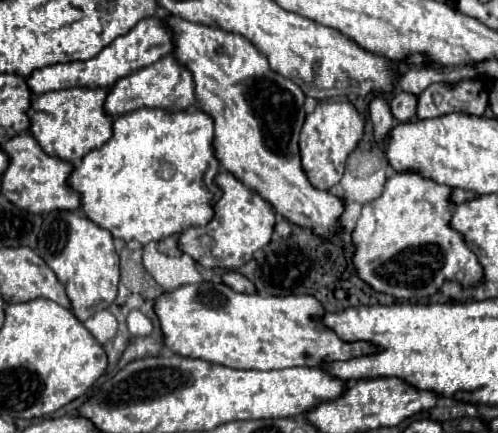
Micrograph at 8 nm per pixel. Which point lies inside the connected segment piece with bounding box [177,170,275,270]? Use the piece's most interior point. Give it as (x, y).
(243, 222)

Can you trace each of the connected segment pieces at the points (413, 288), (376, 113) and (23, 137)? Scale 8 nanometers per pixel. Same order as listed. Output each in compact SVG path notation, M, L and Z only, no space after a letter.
M411 172L395 174L387 180L383 194L377 200L371 200L363 206L357 226L351 232L351 242L355 246L355 254L351 258L357 276L369 284L375 292L383 292L403 300L423 300L439 292L445 280L455 280L465 288L481 282L481 266L475 254L467 248L463 236L451 230L449 220L455 210L455 204L449 202L451 188L441 186L433 180L425 180Z
M375 96L369 102L369 110L371 110L371 122L373 122L373 130L375 130L375 138L377 140L385 140L389 130L395 126L395 118L389 110L389 104L385 98Z
M29 132L13 136L7 140L7 144L1 144L1 150L7 150L9 156L9 166L1 176L1 196L5 196L13 206L33 214L45 214L53 210L79 210L79 194L73 192L67 184L69 172L73 168L69 162L47 156Z

